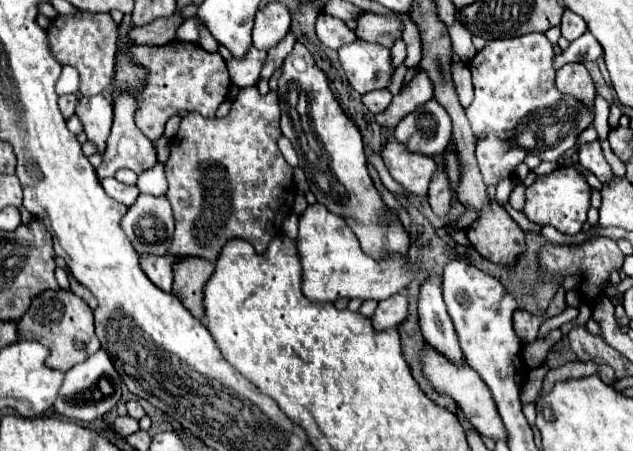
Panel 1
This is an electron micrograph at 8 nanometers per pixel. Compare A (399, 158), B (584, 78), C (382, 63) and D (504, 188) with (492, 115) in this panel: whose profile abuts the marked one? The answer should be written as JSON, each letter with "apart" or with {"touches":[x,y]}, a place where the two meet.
{"A":"apart","B":{"touches":[569,95]},"C":"apart","D":{"touches":[505,178]}}

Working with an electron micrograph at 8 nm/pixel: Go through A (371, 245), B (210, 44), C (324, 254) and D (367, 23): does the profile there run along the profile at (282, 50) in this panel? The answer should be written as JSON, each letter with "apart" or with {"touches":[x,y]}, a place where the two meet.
{"A":{"touches":[289,54]},"B":"apart","C":"apart","D":"apart"}

